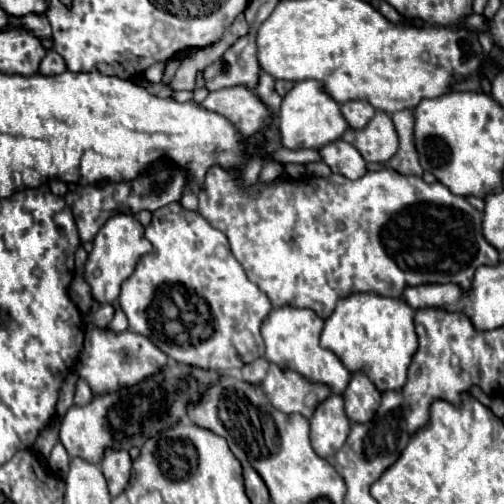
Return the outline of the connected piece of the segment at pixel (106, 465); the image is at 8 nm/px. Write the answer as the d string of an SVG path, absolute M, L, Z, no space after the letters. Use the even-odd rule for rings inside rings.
M107 450L101 462L101 472L107 478L111 496L119 496L129 484L131 476L131 456L127 450Z

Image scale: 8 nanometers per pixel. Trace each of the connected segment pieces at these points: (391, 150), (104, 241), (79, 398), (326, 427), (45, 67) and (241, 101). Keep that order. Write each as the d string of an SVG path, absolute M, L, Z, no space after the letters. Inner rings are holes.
M377 112L373 120L369 120L369 124L361 130L347 128L341 140L355 146L367 162L379 164L387 164L399 148L395 126L391 122L391 116L385 112Z
M127 214L111 216L103 224L103 228L97 232L97 236L93 240L93 250L89 252L87 262L85 262L83 276L85 276L85 282L91 288L91 296L99 304L115 302L117 296L119 296L119 288L121 288L123 280L133 274L135 264L149 250L151 250L151 244L143 236L143 226L133 216L127 216Z
M77 380L77 388L75 388L75 404L89 404L89 400L93 400L93 392L87 386L85 380Z
M331 394L323 400L311 422L311 446L321 458L331 458L343 444L349 434L349 420L343 410L343 400L339 394Z
M49 50L39 64L39 74L43 74L43 76L55 76L55 74L61 74L65 70L67 70L67 66L55 50Z
M245 86L209 92L209 96L199 106L227 118L237 128L241 138L255 134L271 120L265 104Z

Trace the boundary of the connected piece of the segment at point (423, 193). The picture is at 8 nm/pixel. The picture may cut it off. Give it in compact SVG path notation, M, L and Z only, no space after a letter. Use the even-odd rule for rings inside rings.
M215 164L205 174L197 198L197 212L227 236L247 278L269 296L273 308L283 308L285 304L309 308L323 320L331 316L335 302L347 296L349 284L351 292L377 292L399 298L405 286L427 282L455 282L467 288L481 264L493 266L501 262L499 252L481 234L481 214L463 196L451 194L441 182L427 184L423 178L403 176L391 168L367 172L359 180L331 174L327 178L307 176L295 182L277 178L269 184L243 186L239 168Z

